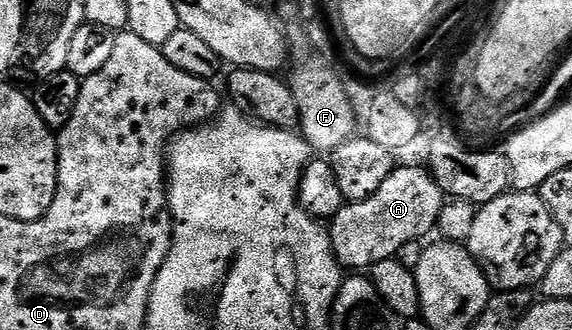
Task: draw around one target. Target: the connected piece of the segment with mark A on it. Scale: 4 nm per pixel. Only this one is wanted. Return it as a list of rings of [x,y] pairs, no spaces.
[[[398,165],[389,173],[387,180],[379,184],[379,192],[367,196],[367,200],[342,205],[341,211],[333,215],[328,223],[329,240],[337,263],[349,272],[365,272],[383,260],[397,258],[403,244],[411,244],[424,239],[424,234],[434,233],[439,212],[445,207],[446,201],[447,196],[435,184],[428,169],[421,167],[420,170],[417,166]]]

